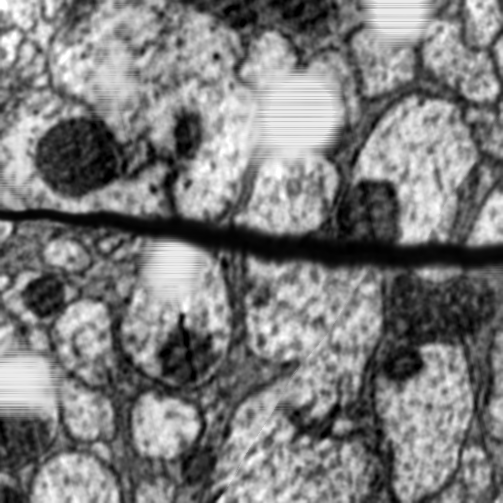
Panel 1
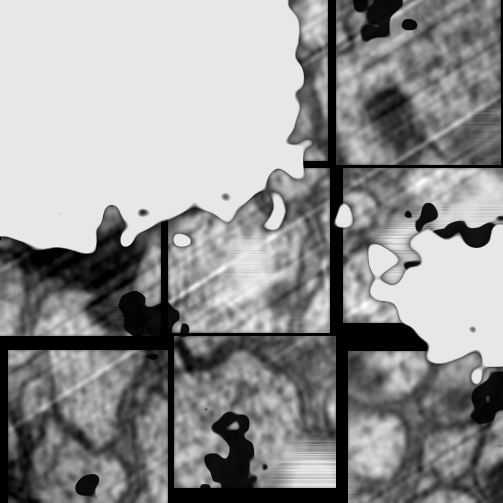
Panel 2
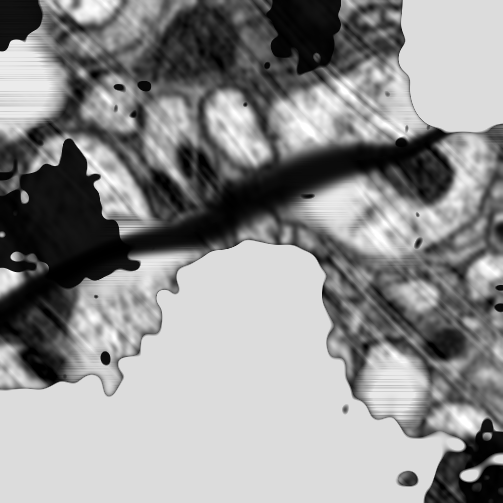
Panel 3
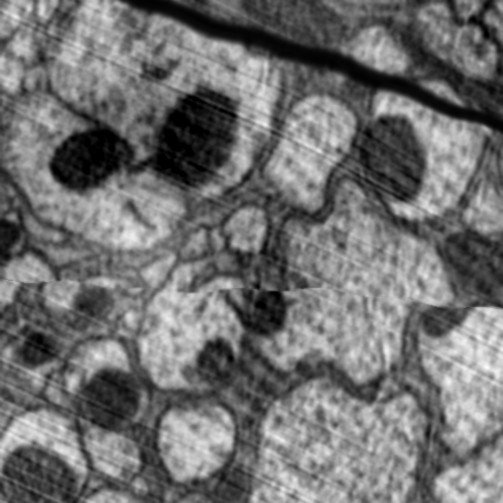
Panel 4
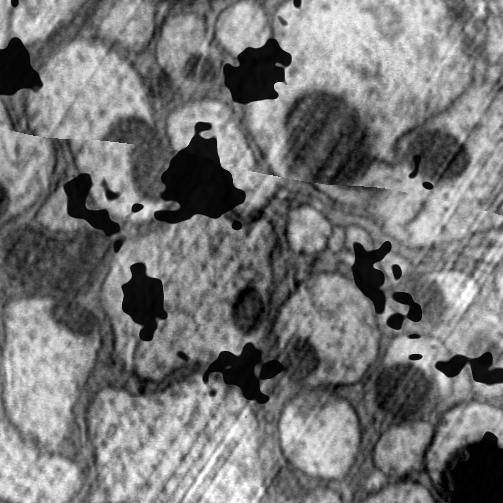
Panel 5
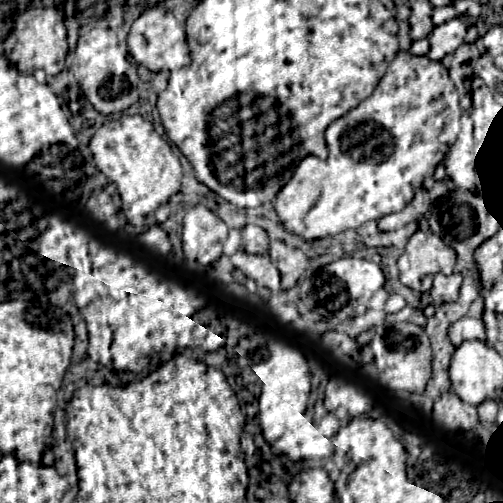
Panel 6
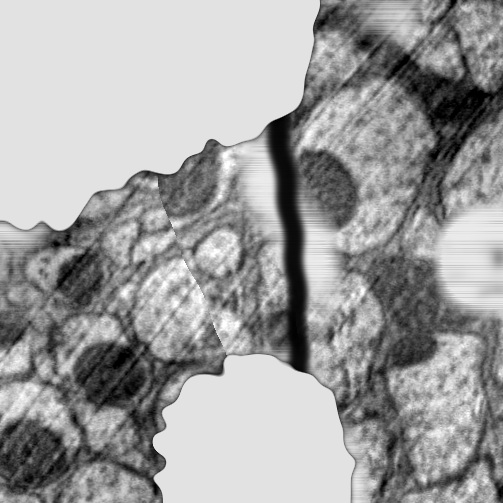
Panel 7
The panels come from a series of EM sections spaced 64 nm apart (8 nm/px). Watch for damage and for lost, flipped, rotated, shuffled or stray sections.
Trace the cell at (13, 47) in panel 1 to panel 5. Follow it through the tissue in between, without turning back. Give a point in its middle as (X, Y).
(499, 43)

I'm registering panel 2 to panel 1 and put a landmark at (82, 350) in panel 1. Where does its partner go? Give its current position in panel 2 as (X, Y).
(464, 392)

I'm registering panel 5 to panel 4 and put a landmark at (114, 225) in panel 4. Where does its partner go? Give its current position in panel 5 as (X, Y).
(439, 223)

